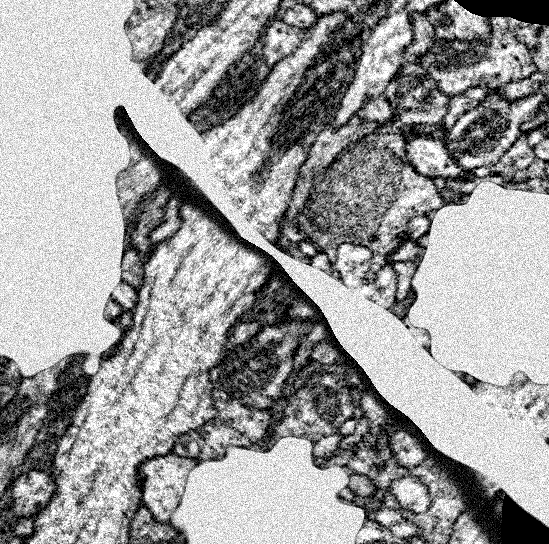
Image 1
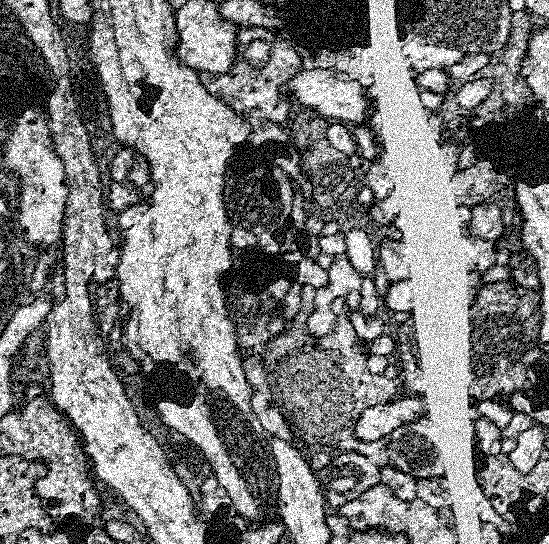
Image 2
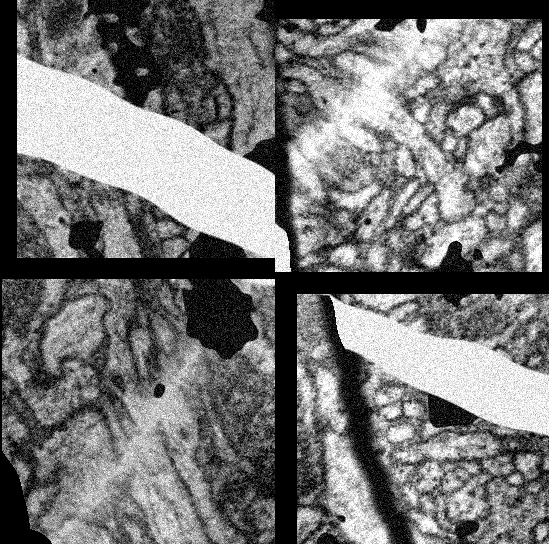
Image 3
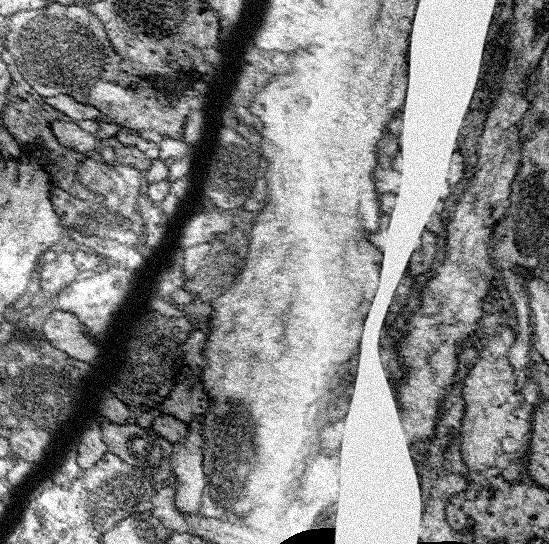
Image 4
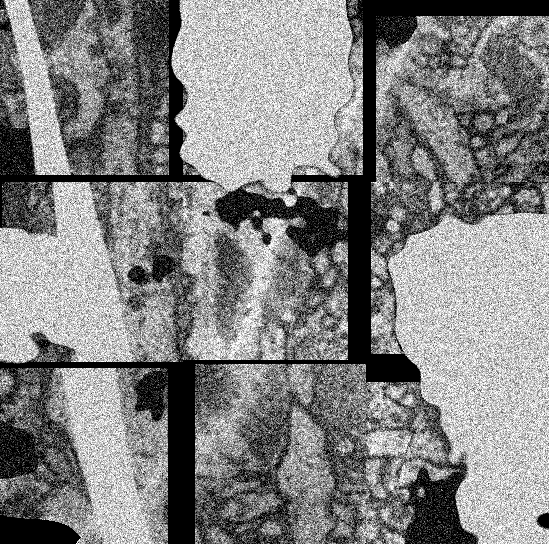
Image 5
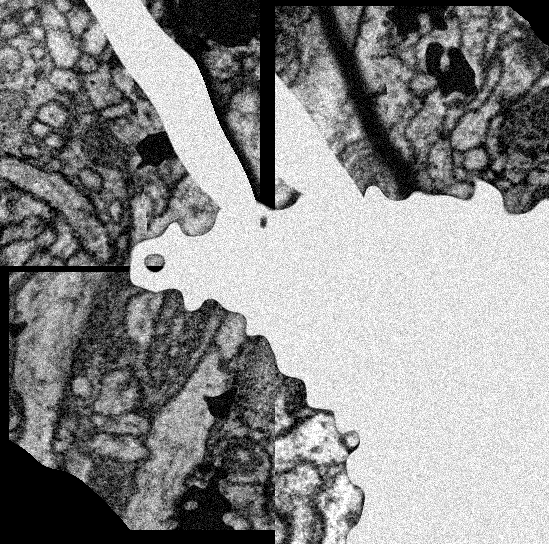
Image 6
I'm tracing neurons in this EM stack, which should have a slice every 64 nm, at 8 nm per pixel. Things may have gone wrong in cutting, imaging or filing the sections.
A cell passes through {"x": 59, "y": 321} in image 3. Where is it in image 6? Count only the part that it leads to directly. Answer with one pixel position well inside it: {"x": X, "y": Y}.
{"x": 324, "y": 439}

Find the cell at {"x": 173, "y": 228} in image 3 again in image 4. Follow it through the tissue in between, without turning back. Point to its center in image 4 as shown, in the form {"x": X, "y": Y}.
{"x": 389, "y": 182}

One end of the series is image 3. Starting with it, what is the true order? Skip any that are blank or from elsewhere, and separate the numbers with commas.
3, 6, 5, 2, 1, 4

